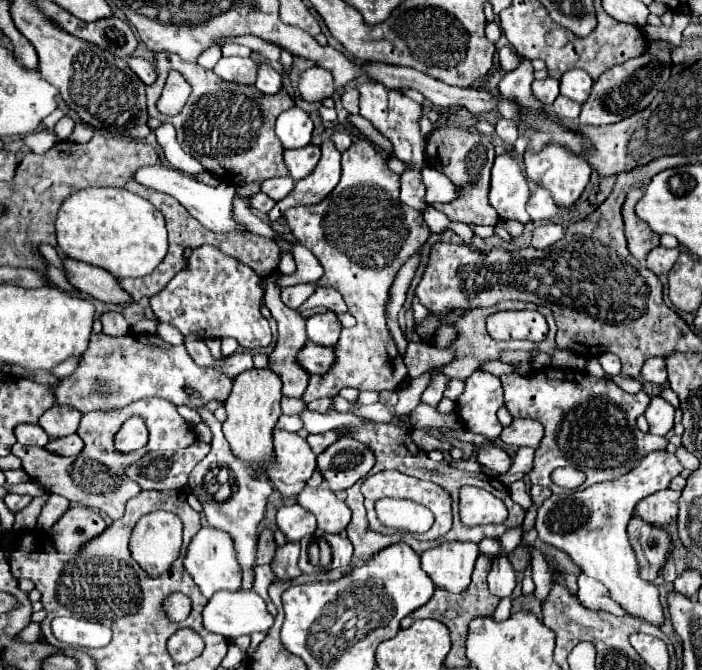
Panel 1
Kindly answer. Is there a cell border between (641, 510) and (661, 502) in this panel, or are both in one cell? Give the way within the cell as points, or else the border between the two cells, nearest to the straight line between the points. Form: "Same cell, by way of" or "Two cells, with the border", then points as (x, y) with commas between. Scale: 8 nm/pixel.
Same cell, by way of (654, 517)

